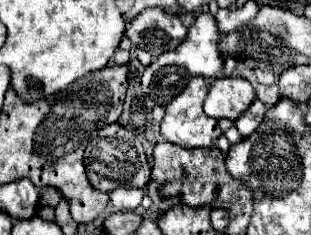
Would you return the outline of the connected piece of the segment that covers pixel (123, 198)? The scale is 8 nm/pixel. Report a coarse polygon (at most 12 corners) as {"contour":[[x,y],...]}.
{"contour":[[114,188],[110,204],[116,210],[134,210],[142,202],[140,190]]}

